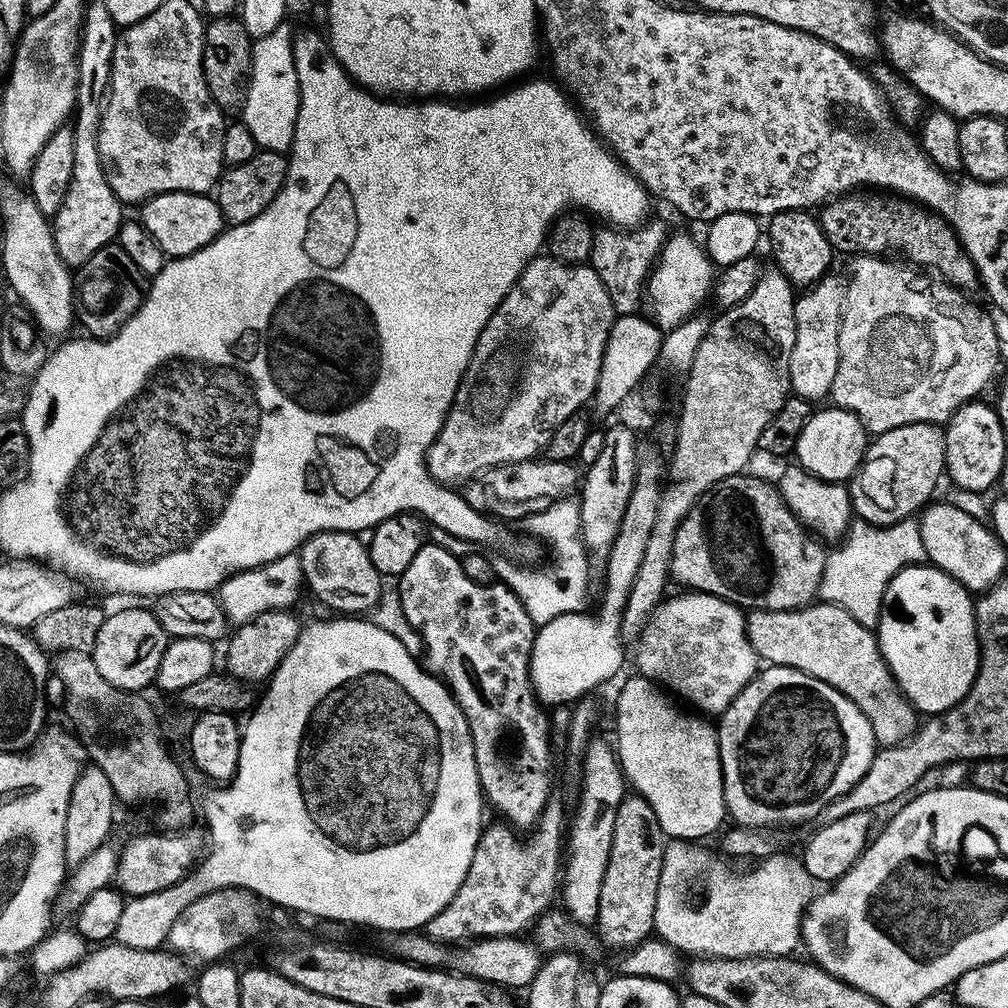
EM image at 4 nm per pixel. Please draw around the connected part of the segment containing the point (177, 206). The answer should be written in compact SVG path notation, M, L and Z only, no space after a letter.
M203 192L158 194L154 198L145 200L139 212L139 221L168 258L189 256L202 250L226 228L225 218L215 199Z

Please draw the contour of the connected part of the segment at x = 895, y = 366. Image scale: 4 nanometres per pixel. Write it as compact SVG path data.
M857 255L853 260L856 261L852 264L852 273L846 279L844 317L840 319L838 334L838 374L834 374L831 403L859 416L865 428L872 434L894 430L894 426L906 426L914 422L943 425L951 421L958 409L979 397L976 395L997 375L998 366L982 366L970 354L950 360L918 356L930 356L930 340L938 340L938 336L932 336L932 332L928 332L926 338L912 338L912 316L900 314L916 314L924 310L926 298L930 296L928 292L936 288L936 278L927 271L896 258Z

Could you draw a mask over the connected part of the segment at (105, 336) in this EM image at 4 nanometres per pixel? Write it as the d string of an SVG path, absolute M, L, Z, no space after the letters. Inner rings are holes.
M113 242L94 250L86 262L75 269L72 277L72 307L75 319L88 328L87 335L97 340L109 340L144 304L146 275L126 254L120 243Z

